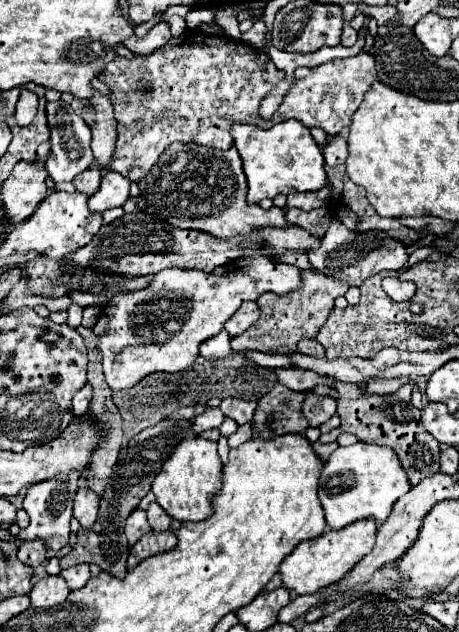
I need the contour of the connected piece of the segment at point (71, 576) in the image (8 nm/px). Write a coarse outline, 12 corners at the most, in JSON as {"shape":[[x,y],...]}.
{"shape":[[87,563],[63,569],[69,589],[81,589],[91,577]]}

